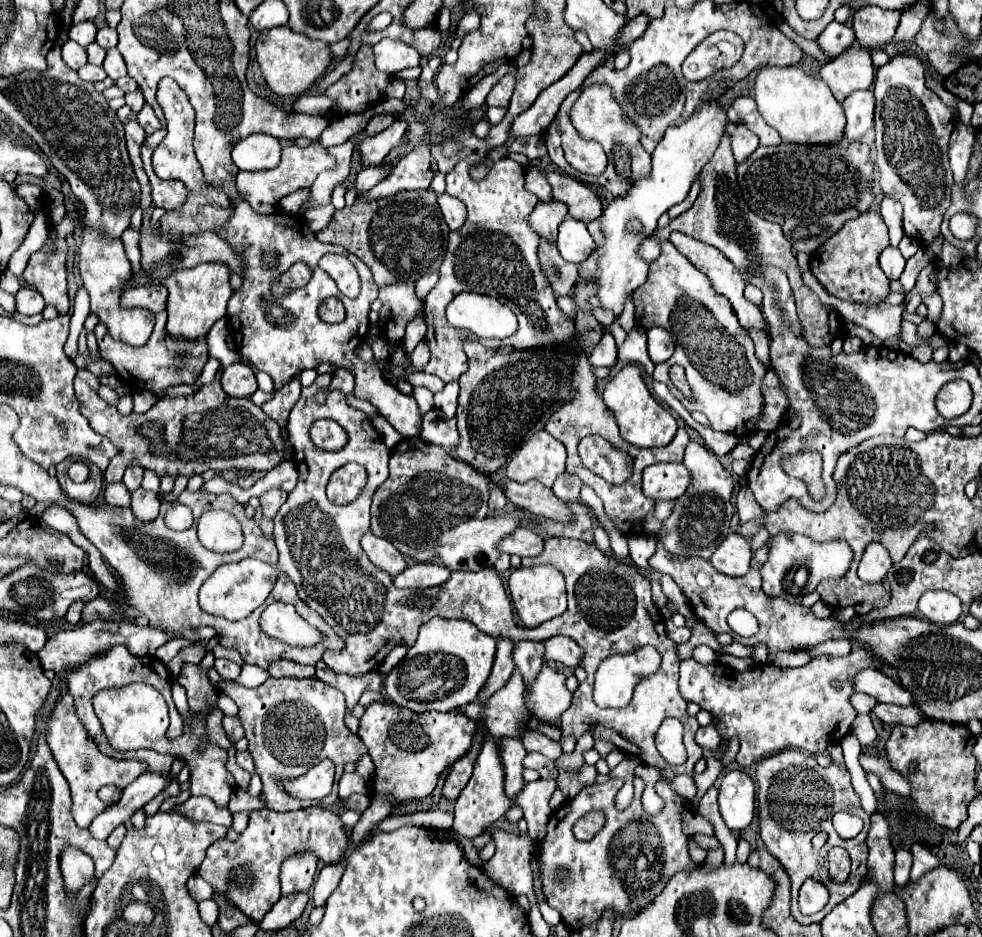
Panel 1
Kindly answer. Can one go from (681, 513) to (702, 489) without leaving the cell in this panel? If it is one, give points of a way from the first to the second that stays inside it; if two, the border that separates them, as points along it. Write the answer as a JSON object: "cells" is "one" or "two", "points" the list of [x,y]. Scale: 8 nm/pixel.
{"cells":"one","points":[[697,503]]}

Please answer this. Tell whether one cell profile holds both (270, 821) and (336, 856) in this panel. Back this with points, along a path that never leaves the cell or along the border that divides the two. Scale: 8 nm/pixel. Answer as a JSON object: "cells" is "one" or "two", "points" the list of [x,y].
{"cells":"one","points":[[301,845]]}

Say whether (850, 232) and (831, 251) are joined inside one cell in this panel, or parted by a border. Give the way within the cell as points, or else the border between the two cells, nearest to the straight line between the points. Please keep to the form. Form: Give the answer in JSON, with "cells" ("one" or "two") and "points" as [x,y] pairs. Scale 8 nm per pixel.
{"cells":"one","points":[[838,239]]}

